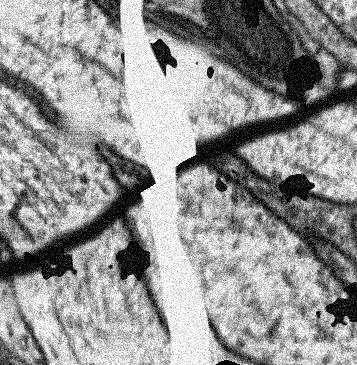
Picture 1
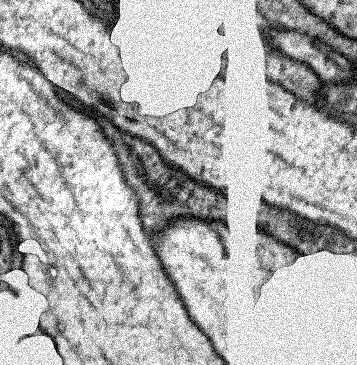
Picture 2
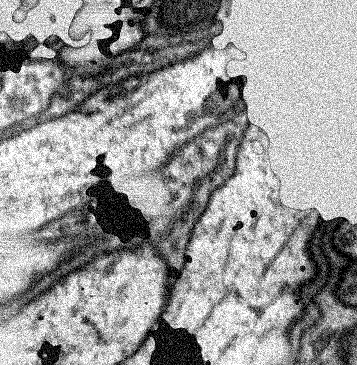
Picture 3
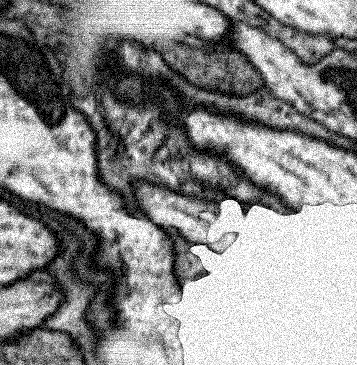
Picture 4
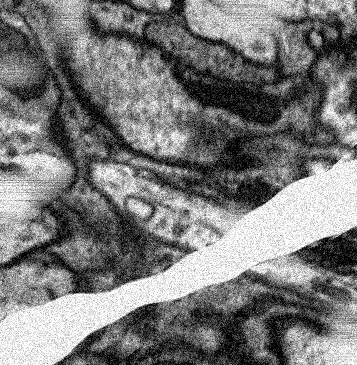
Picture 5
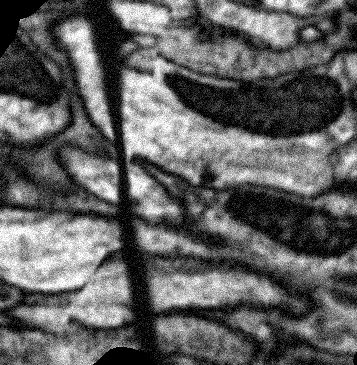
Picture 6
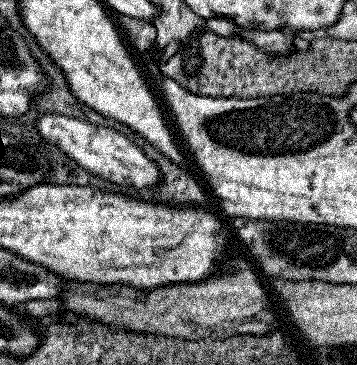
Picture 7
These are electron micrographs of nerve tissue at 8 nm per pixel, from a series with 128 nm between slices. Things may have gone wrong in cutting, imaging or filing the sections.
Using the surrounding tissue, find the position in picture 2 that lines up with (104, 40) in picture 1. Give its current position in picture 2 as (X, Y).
(84, 21)

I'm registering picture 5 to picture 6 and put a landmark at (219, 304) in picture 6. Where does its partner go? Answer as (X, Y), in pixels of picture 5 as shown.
(256, 324)

